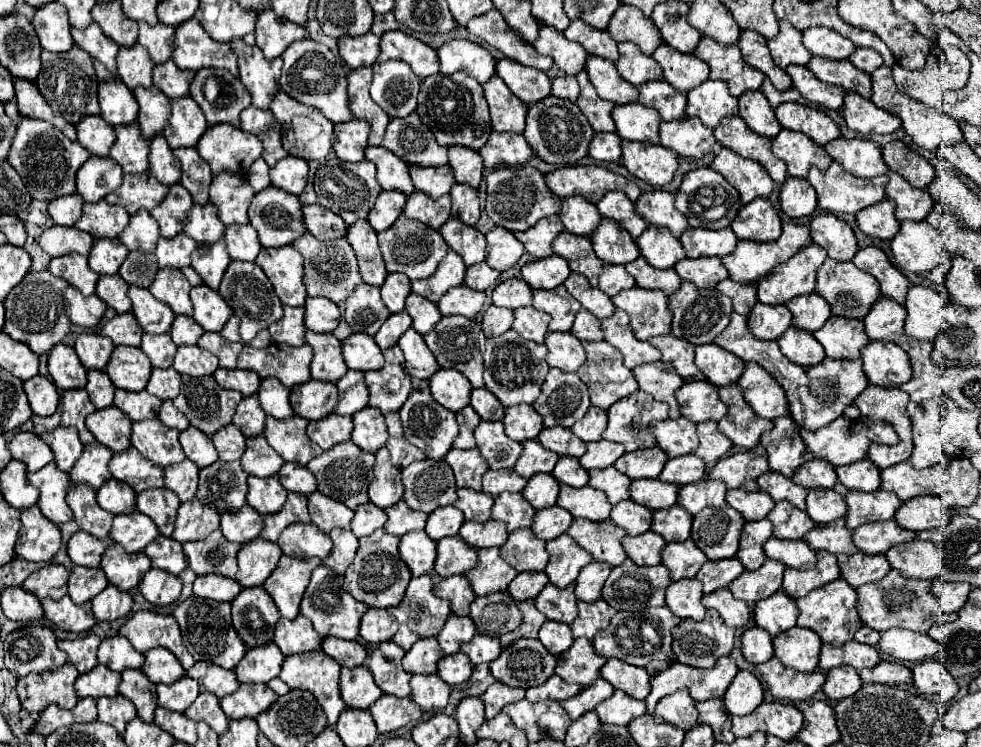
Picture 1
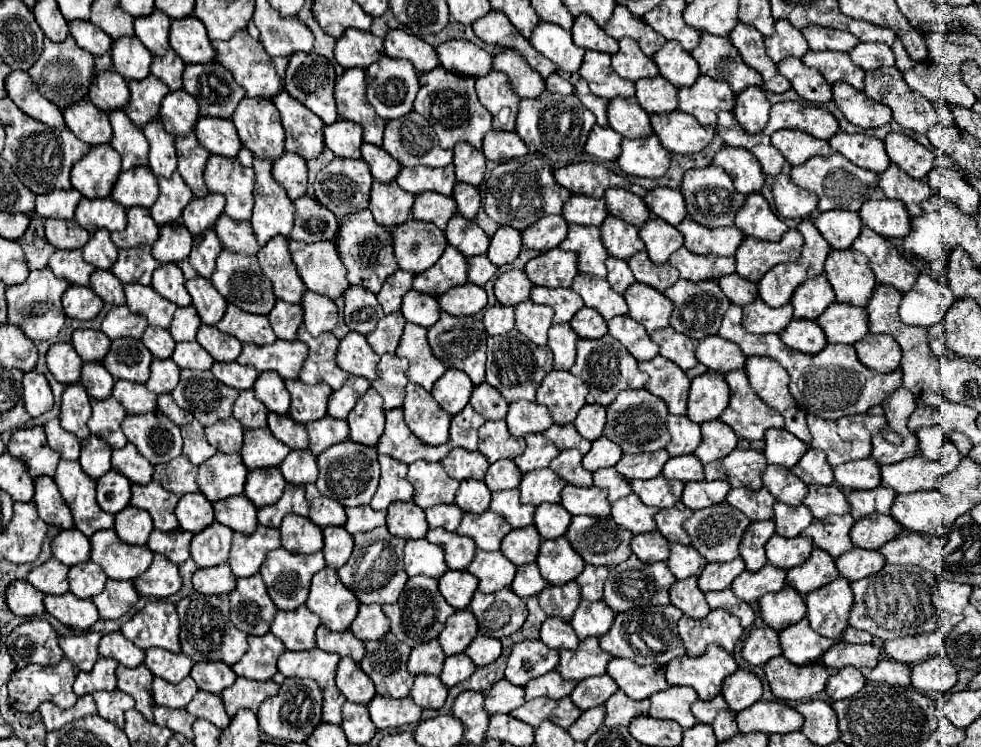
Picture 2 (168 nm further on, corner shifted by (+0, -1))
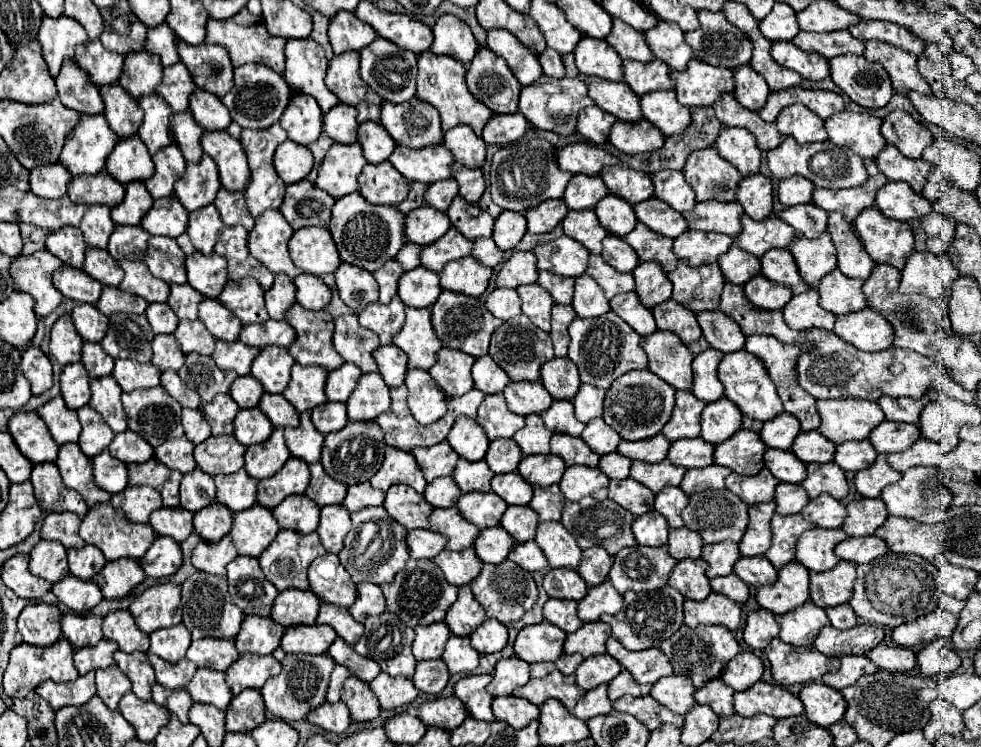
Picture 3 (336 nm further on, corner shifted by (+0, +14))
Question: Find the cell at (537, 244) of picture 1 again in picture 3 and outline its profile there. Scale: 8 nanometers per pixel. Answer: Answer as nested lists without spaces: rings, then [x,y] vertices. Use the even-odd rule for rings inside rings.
[[[548,200],[536,208],[530,208],[524,216],[528,220],[528,232],[544,234],[554,230],[566,216],[568,206],[564,200]]]

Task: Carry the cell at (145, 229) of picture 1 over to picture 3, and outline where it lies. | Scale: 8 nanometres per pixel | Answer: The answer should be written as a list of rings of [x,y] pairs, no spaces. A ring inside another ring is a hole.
[[[132,182],[126,186],[124,202],[112,208],[112,220],[118,226],[138,226],[146,212],[152,208],[152,196],[144,188],[144,182]]]

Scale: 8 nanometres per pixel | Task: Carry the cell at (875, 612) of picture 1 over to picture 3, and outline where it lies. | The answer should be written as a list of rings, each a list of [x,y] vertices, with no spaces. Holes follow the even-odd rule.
[[[888,552],[886,556],[878,556],[876,560],[858,566],[858,578],[854,584],[854,594],[850,598],[850,606],[866,622],[896,628],[936,610],[938,594],[940,588],[936,588],[934,580],[934,564],[916,554]]]

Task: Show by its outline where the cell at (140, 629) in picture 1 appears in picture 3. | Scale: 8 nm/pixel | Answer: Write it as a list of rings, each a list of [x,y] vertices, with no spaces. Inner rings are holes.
[[[166,582],[144,590],[130,604],[130,614],[134,616],[136,626],[146,634],[180,624],[182,622],[180,586]]]

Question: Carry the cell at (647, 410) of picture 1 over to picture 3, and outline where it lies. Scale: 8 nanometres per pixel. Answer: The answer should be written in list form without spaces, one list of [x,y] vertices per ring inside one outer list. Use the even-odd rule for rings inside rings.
[[[632,370],[620,376],[610,390],[606,390],[604,400],[604,420],[614,428],[622,440],[646,440],[656,436],[664,424],[670,420],[674,408],[674,388],[664,384],[648,370]]]

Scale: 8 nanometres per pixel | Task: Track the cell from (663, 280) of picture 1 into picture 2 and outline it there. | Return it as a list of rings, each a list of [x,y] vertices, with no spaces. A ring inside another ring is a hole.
[[[638,251],[636,255],[632,255],[628,259],[628,265],[636,277],[636,281],[646,283],[654,289],[658,289],[660,293],[664,293],[668,287],[672,287],[678,281],[678,271],[670,265],[670,263],[662,263],[656,265],[648,259],[646,251]]]

